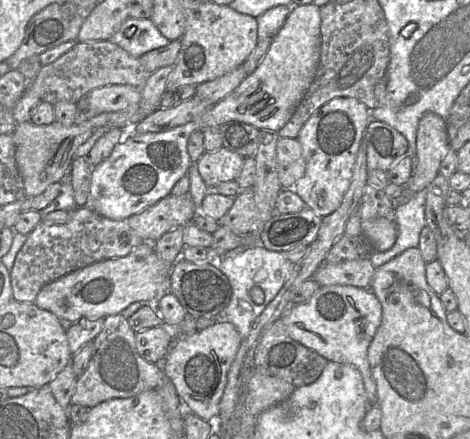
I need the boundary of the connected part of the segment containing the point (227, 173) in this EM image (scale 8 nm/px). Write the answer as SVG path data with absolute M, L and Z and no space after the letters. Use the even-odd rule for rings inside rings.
M221 147L214 152L204 152L196 165L198 171L209 188L234 181L239 175L245 158L237 153Z

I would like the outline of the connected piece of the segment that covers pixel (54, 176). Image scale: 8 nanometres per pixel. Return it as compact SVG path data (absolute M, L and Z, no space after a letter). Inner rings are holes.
M135 104L118 112L101 113L82 123L68 126L57 121L47 125L36 125L31 121L16 123L16 129L12 135L15 144L16 164L23 179L25 195L28 197L37 196L51 184L59 182L66 173L69 173L75 151L99 127L118 127L130 130L142 119L139 105Z

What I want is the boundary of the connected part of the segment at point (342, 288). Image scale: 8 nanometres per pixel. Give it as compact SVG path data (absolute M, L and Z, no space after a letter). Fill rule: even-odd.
M349 285L320 286L308 301L290 305L281 319L287 334L296 342L324 357L327 361L355 367L361 374L369 406L376 404L376 385L371 375L367 352L381 324L382 309L377 297L370 289ZM348 297L353 300L353 305L348 302Z

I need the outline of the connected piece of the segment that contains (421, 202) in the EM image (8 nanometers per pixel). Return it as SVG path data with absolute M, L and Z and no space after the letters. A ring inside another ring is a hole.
M426 189L411 196L405 203L395 206L393 220L397 224L397 239L394 245L384 252L372 252L370 260L377 268L401 254L408 248L417 247L419 235L425 221Z

